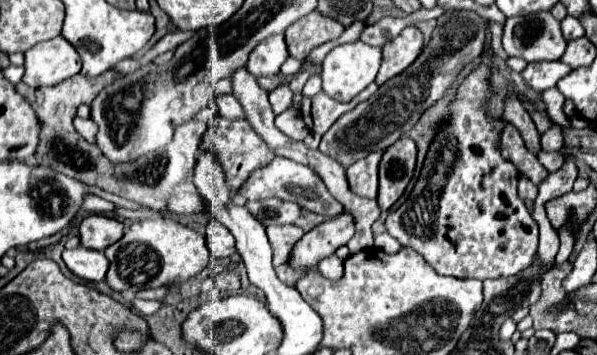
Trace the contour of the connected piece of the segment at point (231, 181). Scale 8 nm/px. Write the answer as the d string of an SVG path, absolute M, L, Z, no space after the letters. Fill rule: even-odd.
M222 121L222 127L216 129L216 133L206 131L200 143L202 149L212 149L214 155L218 155L224 171L226 171L226 183L232 191L240 191L242 185L246 183L246 179L252 175L252 171L256 171L258 167L266 167L276 153L256 135L256 131L250 127L248 121Z

